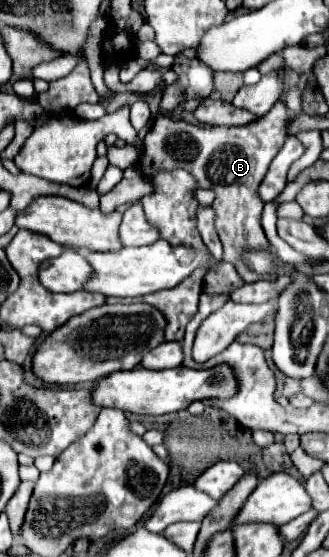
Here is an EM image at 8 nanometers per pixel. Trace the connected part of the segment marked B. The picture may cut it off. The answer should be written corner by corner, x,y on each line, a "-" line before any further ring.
278,100
266,116
240,128
198,126
184,120
172,120
170,116
158,116
158,122
154,122
152,130
144,138
144,150
136,164
144,178
154,178
158,172
182,168
194,176
198,188
210,188
216,192
214,228
224,246
224,260
234,264
242,280
278,280
278,274
256,276
256,272
248,272
248,268
244,268
244,260
240,260
240,248
270,248
260,224
264,202
260,200
256,188
262,182
270,160
286,140
288,118
288,108
282,100

